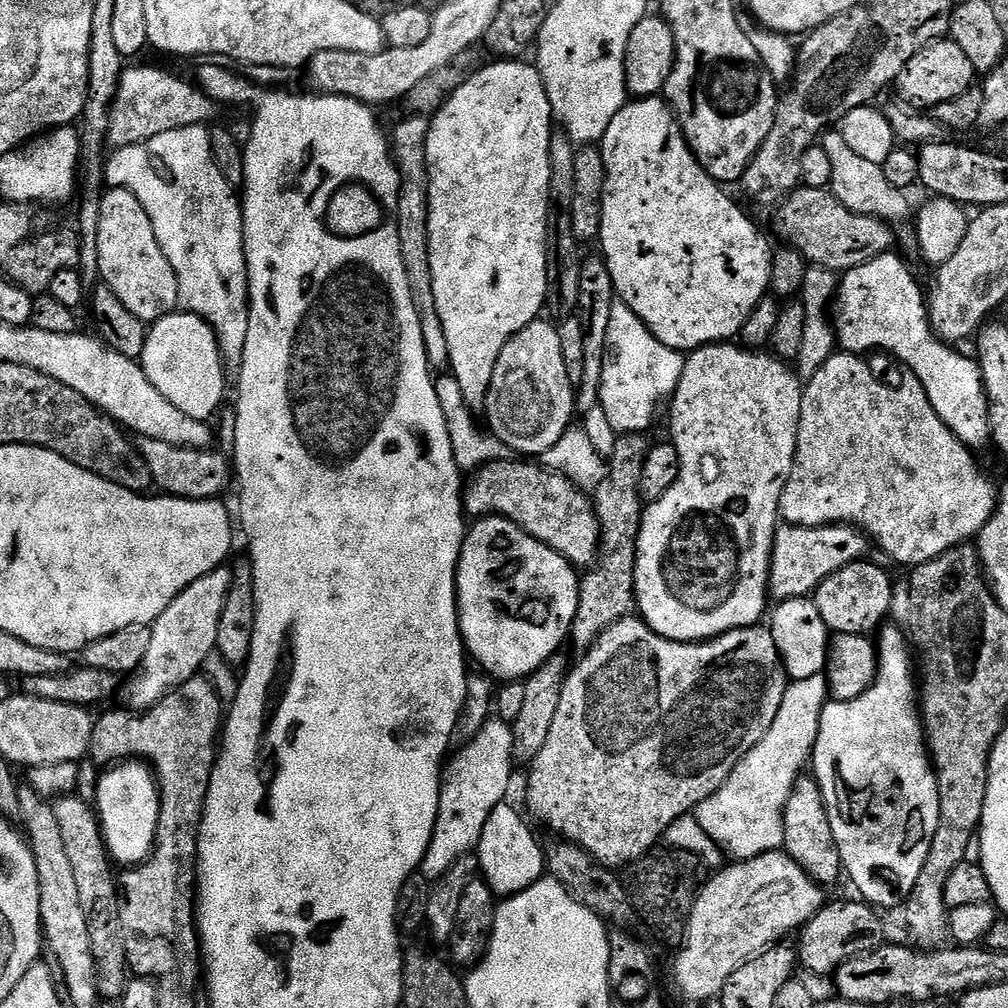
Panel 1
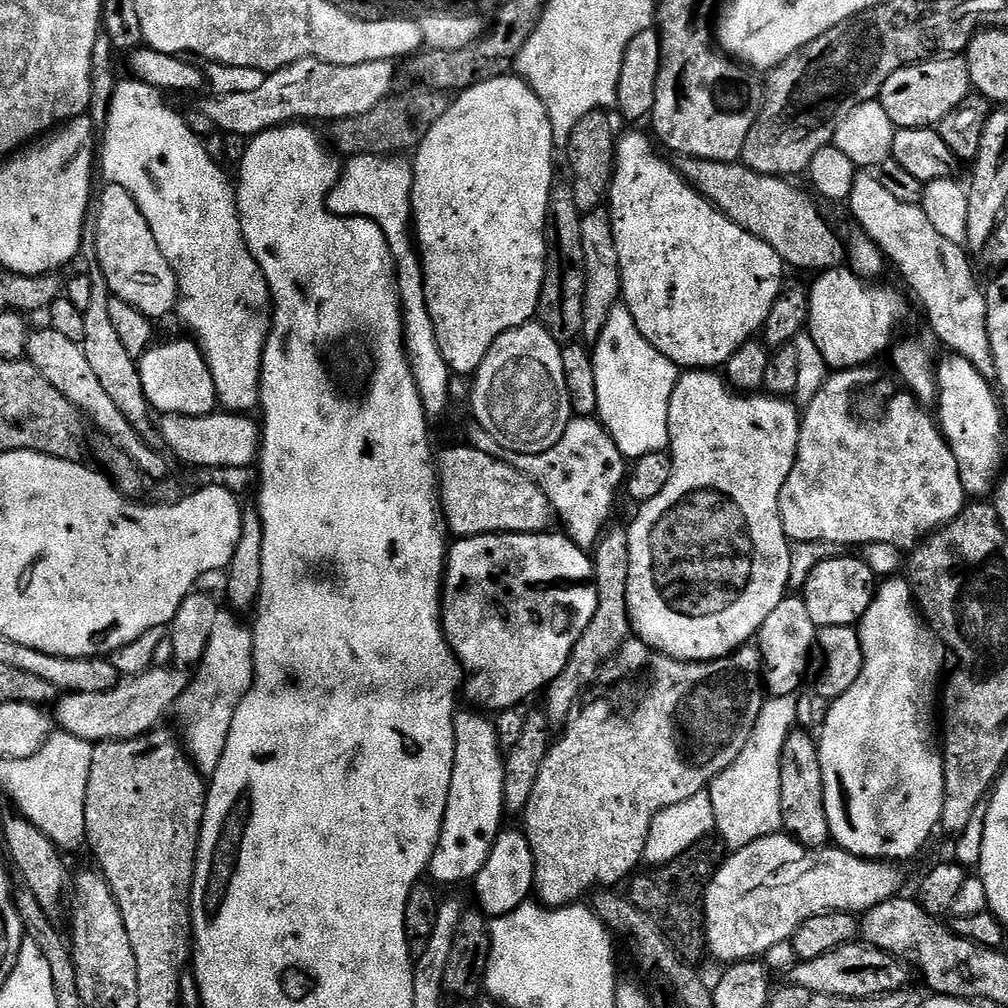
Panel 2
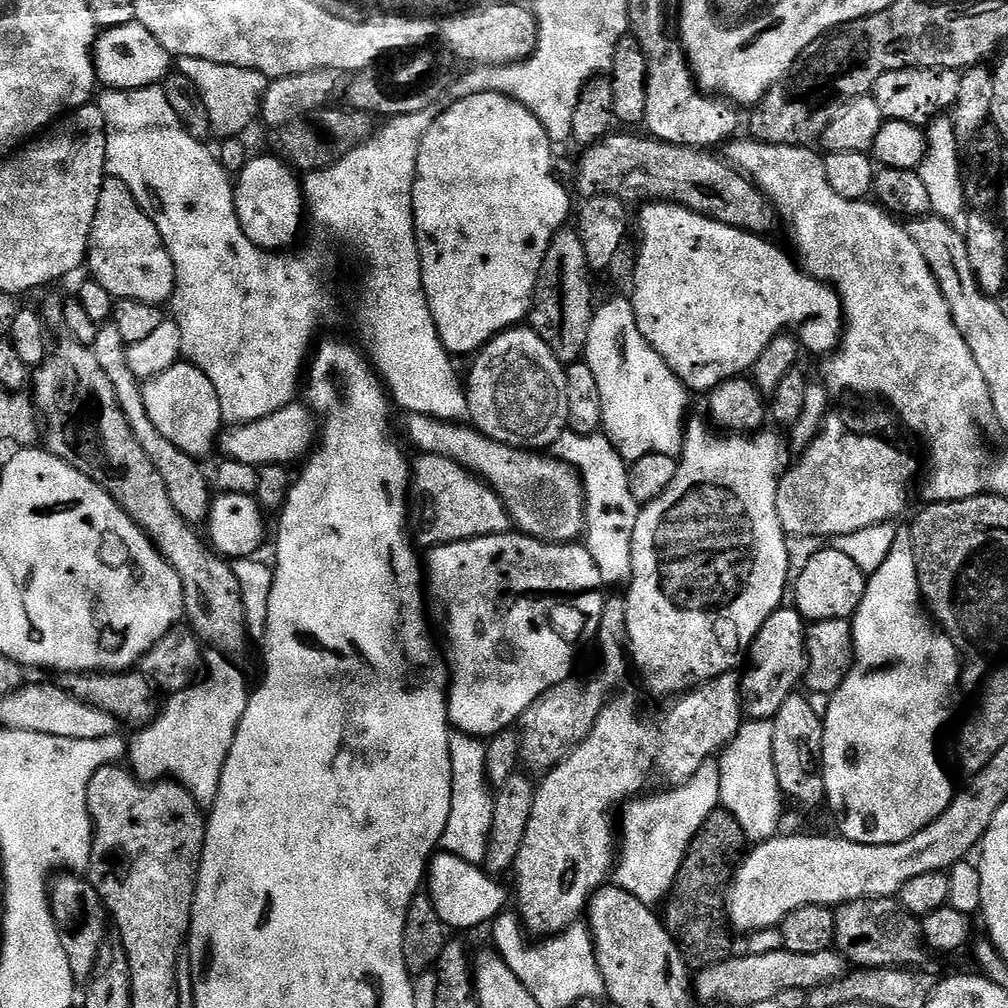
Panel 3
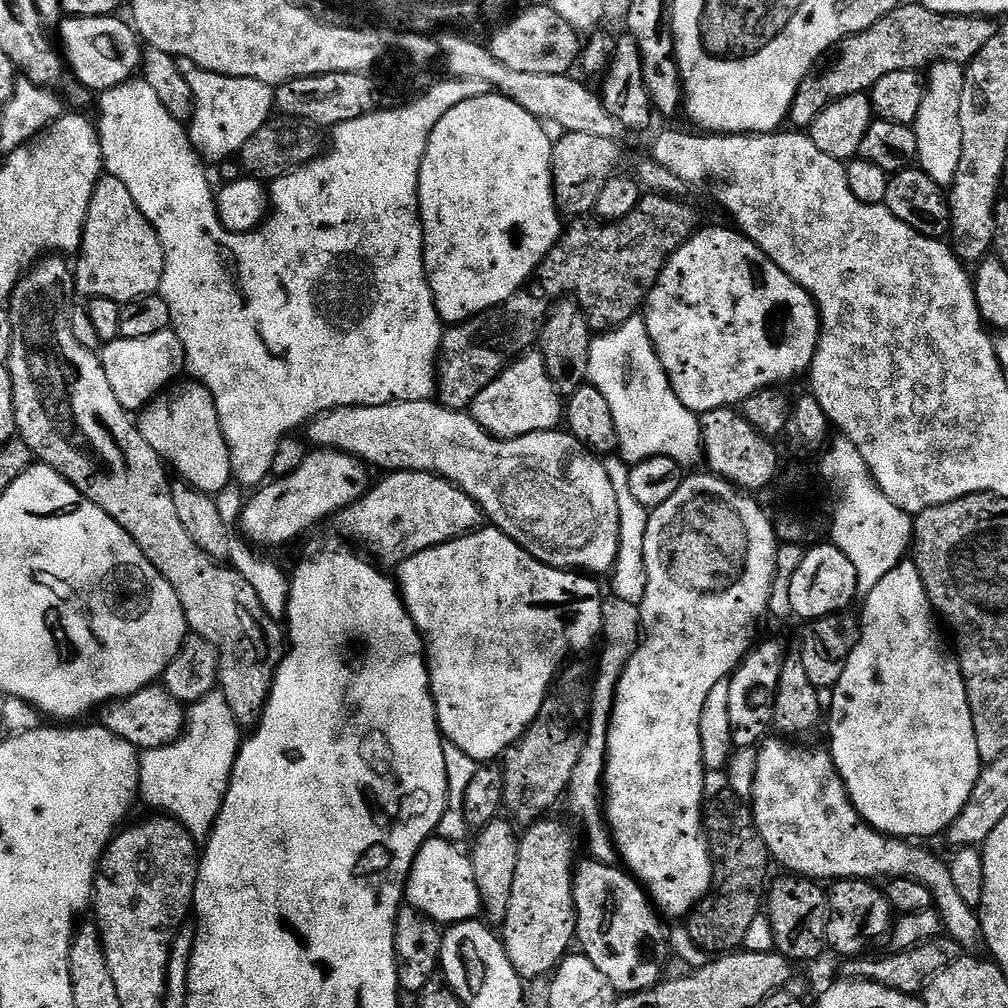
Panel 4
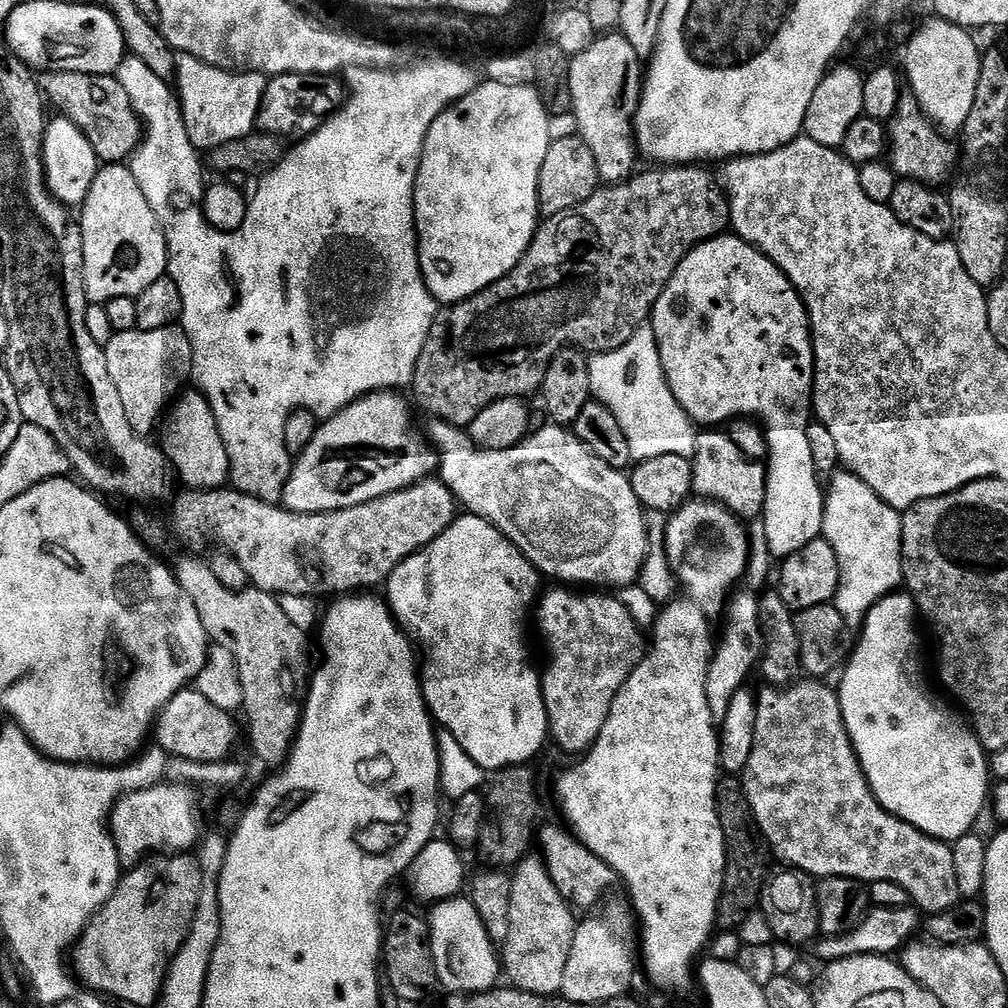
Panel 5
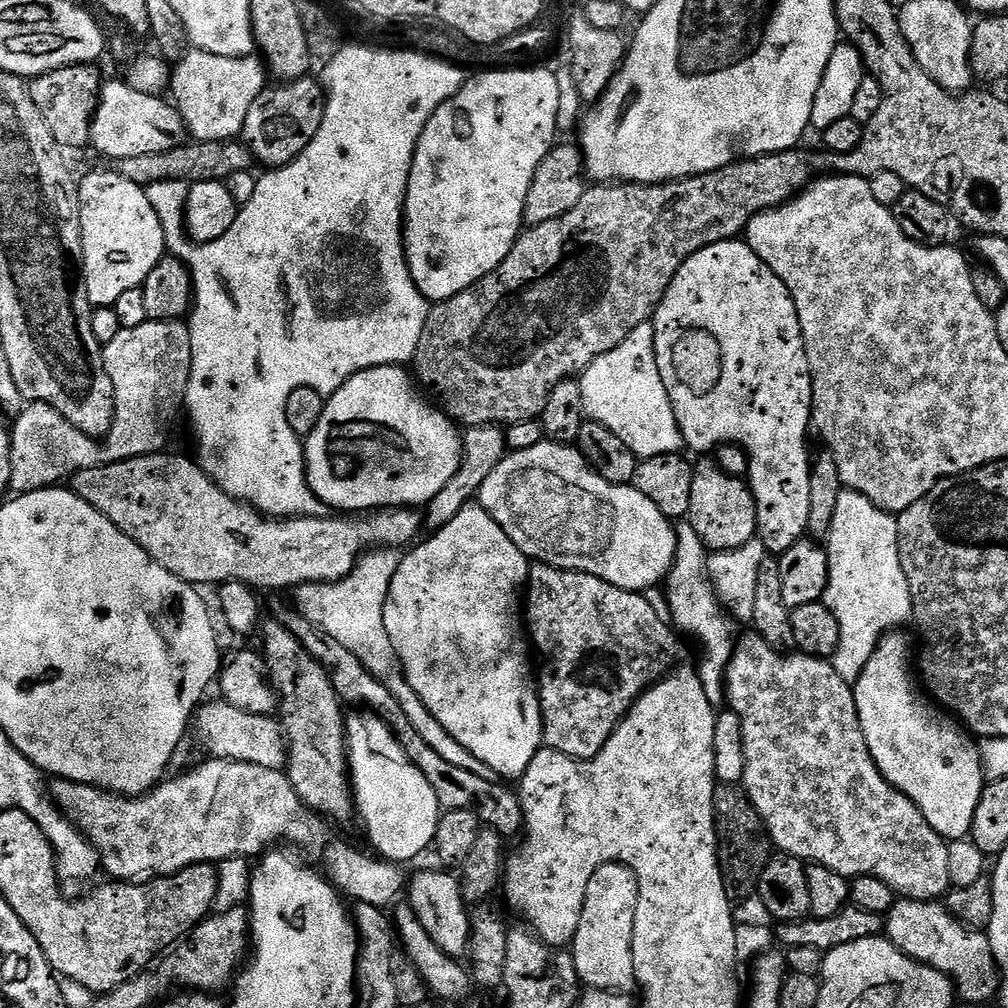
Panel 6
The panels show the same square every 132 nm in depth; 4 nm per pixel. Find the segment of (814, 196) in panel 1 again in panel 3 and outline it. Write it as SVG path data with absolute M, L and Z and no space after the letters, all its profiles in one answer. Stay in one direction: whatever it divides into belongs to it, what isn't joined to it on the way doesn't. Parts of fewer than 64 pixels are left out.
M609 134L596 144L585 147L584 157L576 168L576 188L581 197L617 196L625 202L640 200L677 204L743 232L772 234L768 232L774 231L776 224L778 228L776 208L760 187L721 157L720 161L716 154L703 148L643 139Z

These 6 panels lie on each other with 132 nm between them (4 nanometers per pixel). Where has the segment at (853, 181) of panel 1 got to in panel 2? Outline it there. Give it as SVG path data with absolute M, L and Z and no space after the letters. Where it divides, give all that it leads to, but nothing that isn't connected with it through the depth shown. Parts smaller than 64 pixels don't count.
M864 170L857 175L846 207L867 236L889 261L896 263L900 276L916 291L932 332L948 347L949 353L966 358L986 378L994 377L994 358L990 354L990 334L986 330L985 289L976 285L969 253L961 245L942 238L926 218L920 204L901 202L882 190L879 175Z

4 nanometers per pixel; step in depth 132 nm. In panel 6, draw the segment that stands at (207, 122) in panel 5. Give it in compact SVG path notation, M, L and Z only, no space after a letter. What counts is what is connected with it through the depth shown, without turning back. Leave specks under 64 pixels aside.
M189 49L171 69L169 91L189 135L200 141L220 141L240 136L246 113L258 94L264 91L268 74L256 56L226 58L208 51Z

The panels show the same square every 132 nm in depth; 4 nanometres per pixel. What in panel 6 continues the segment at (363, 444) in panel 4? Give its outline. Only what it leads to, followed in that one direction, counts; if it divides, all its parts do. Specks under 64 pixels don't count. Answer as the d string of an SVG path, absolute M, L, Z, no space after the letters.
M541 442L530 446L529 449L509 451L504 460L498 462L498 466L494 466L494 470L490 470L490 478L486 478L486 482L482 482L478 493L478 503L480 507L489 512L494 518L494 522L498 522L498 526L502 526L502 530L506 530L506 534L512 539L514 546L518 546L518 550L522 550L522 554L528 557L529 561L549 564L555 568L565 568L571 572L585 572L591 576L602 578L622 590L643 593L647 588L657 587L671 572L672 564L676 560L676 529L673 521L664 516L662 510L658 510L658 506L654 506L654 502L650 502L650 498L646 498L646 494L642 494L631 484L606 482L606 478L599 476L588 465L588 460L580 453L579 447L570 444Z

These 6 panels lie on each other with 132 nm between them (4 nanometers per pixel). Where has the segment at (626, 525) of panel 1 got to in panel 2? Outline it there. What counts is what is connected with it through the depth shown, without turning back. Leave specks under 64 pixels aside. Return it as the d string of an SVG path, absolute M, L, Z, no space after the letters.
M609 527L596 543L592 557L592 575L598 594L598 610L594 610L594 618L590 618L590 626L578 640L562 674L554 678L546 689L543 707L549 721L567 721L574 709L579 705L586 689L595 684L605 664L619 652L633 635L632 619L628 613L628 579L630 578L630 546L628 545L628 528Z

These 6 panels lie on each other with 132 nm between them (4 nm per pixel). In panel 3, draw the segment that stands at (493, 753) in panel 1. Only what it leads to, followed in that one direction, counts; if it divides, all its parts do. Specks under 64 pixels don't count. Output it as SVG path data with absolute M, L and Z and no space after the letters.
M459 730L453 731L448 741L452 767L452 801L448 830L444 833L442 848L449 857L452 855L465 860L465 865L480 866L488 853L488 833L492 831L494 799L494 792L486 774L486 744L483 739L469 736L467 732Z

